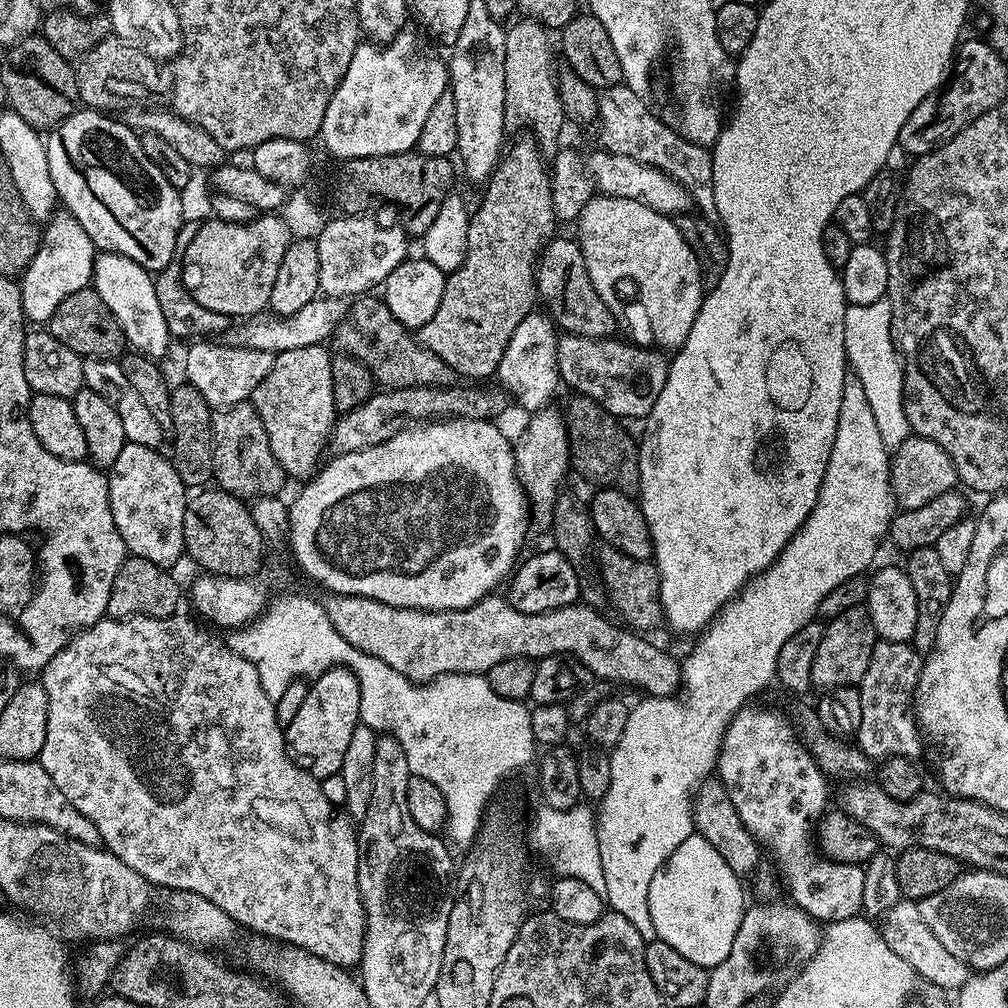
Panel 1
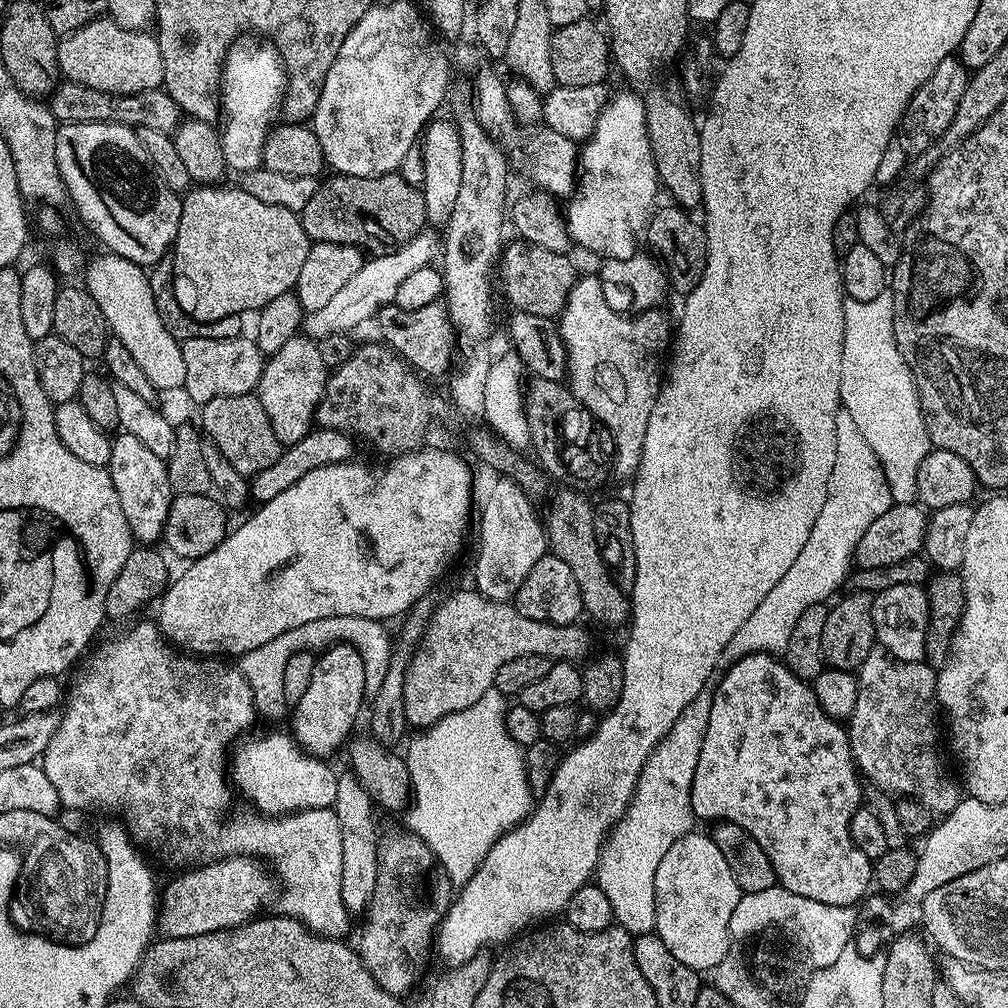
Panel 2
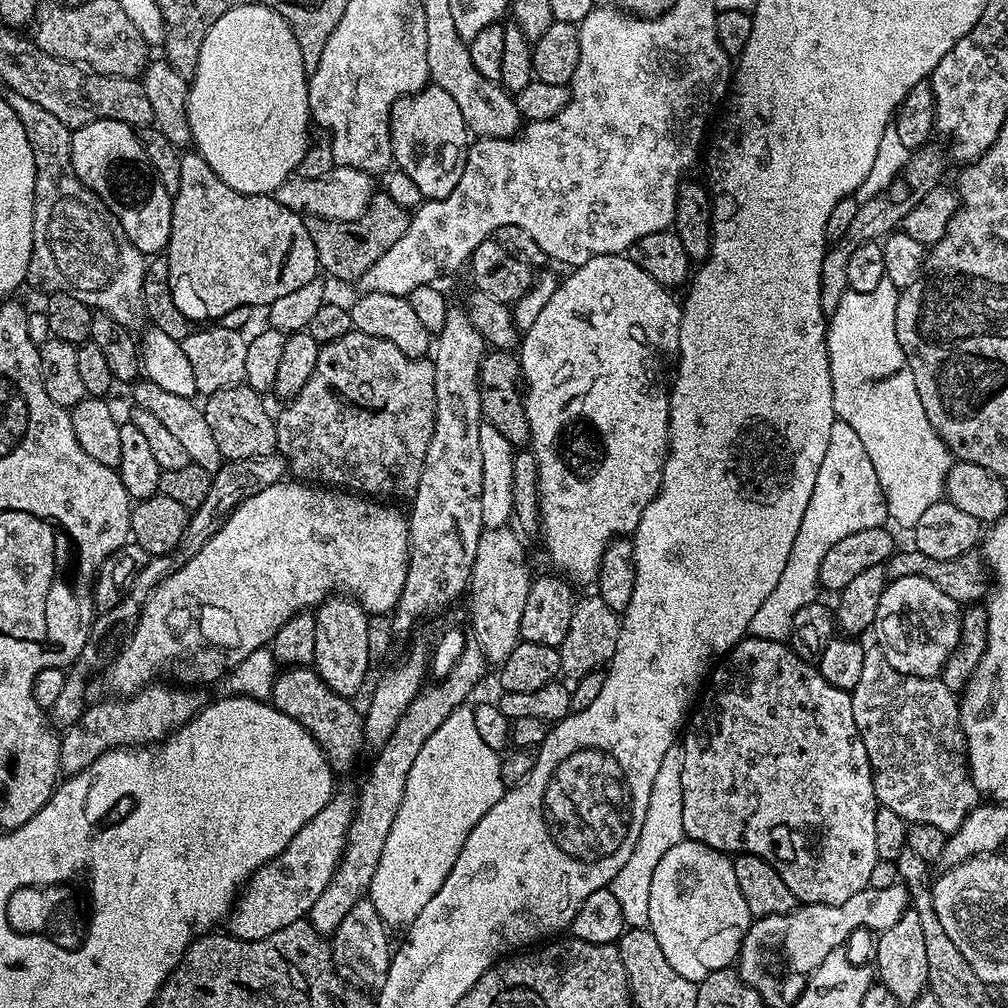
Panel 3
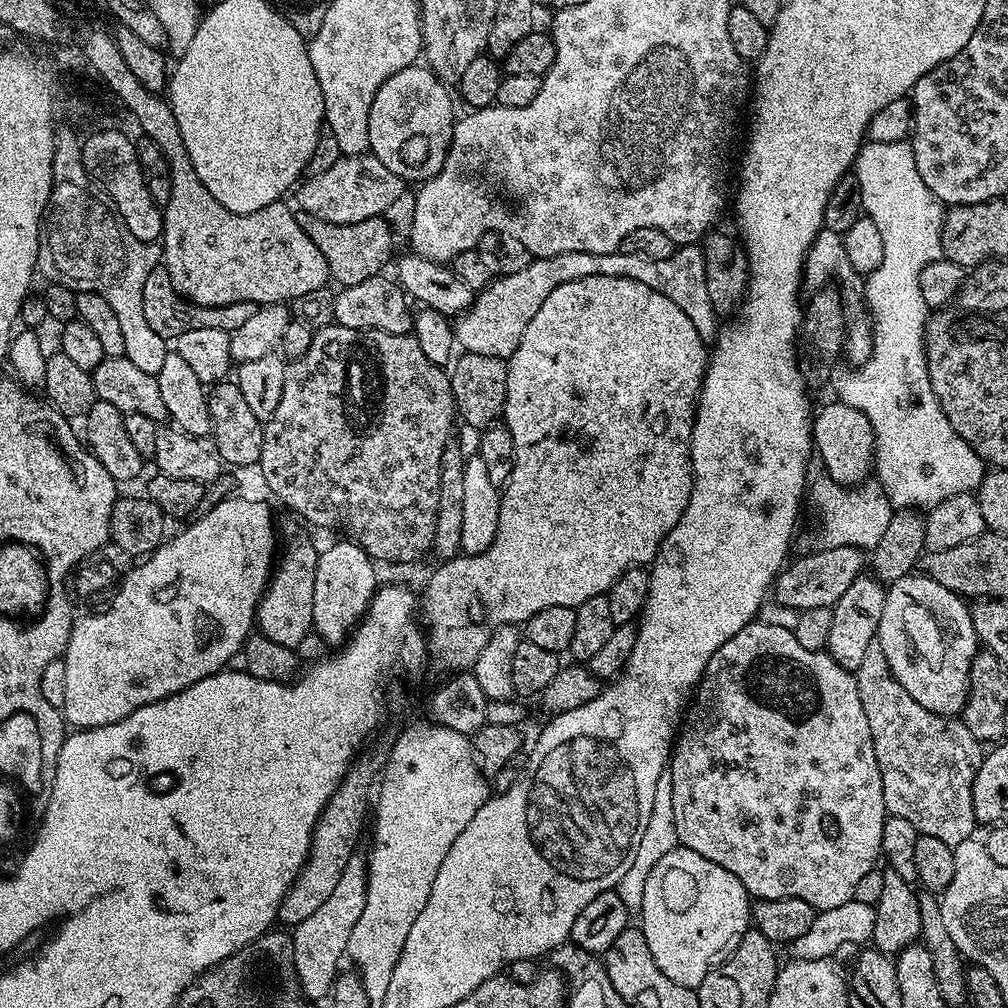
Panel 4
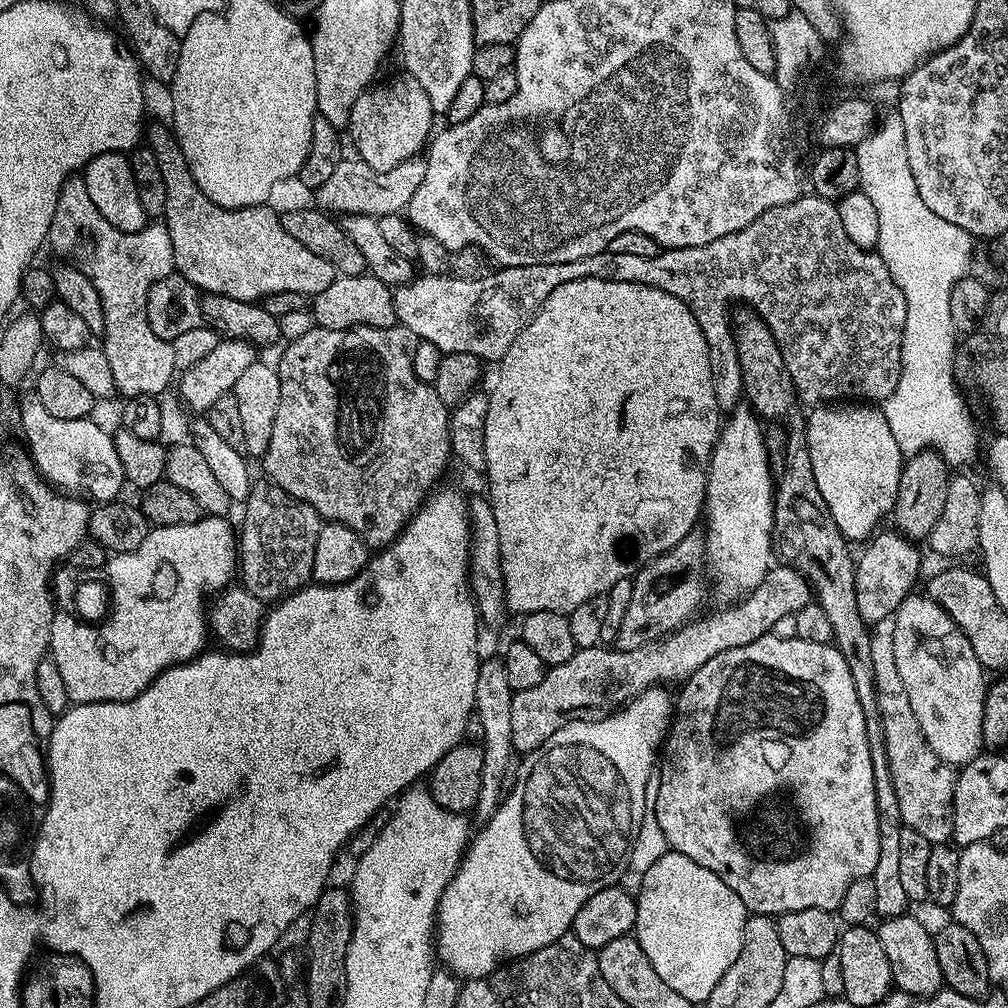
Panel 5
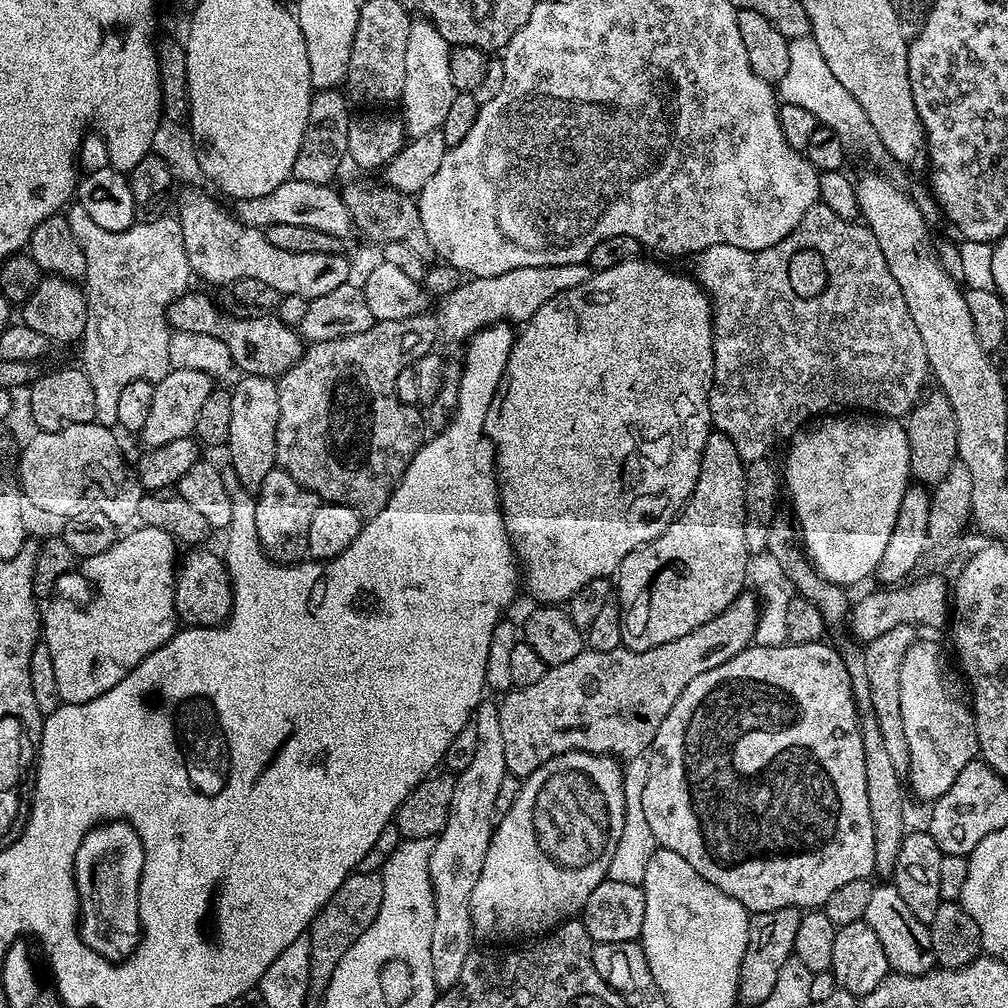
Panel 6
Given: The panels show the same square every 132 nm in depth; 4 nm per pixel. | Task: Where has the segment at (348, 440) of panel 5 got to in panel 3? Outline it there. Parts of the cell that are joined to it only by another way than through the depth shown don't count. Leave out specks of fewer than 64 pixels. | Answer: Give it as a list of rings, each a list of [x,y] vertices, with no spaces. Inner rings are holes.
[[[358,331],[347,332],[329,344],[320,345],[318,362],[314,362],[314,374],[306,378],[306,386],[296,396],[287,401],[288,404],[281,410],[276,422],[276,452],[283,456],[286,468],[292,472],[297,481],[315,482],[320,486],[339,486],[344,490],[351,490],[369,498],[392,498],[388,496],[411,497],[418,486],[418,478],[422,478],[422,470],[426,462],[426,450],[430,450],[430,438],[434,434],[434,418],[436,414],[436,398],[434,394],[434,366],[428,358],[410,358],[394,346],[394,342],[386,342],[386,338],[374,338],[370,334]],[[312,460],[316,464],[325,464],[328,468],[312,468]]]

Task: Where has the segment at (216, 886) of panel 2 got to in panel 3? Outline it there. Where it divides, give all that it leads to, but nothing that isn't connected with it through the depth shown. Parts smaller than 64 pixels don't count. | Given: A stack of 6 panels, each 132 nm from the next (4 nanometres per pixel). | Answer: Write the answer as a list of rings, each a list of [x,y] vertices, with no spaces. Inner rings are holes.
[[[333,791],[332,797],[290,838],[290,846],[282,850],[273,860],[268,860],[248,879],[239,896],[236,897],[235,904],[232,905],[230,915],[227,917],[227,931],[231,935],[237,936],[240,940],[257,940],[258,938],[270,938],[270,934],[278,934],[278,930],[286,930],[290,922],[298,922],[305,919],[311,913],[314,902],[322,898],[322,890],[330,882],[334,870],[340,865],[340,856],[344,853],[344,843],[346,834],[352,825],[352,819],[356,813],[356,796],[353,793]]]

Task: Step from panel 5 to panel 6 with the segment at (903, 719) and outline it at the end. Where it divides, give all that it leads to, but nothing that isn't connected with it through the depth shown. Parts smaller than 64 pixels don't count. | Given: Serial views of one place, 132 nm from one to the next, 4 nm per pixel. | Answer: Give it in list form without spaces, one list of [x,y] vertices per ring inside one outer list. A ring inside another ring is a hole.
[[[913,625],[894,626],[894,630],[886,630],[879,638],[874,638],[863,649],[866,658],[866,674],[870,678],[870,690],[874,702],[874,714],[878,718],[878,726],[882,726],[882,742],[886,742],[886,750],[894,766],[902,774],[908,770],[908,743],[906,730],[902,730],[902,702],[900,701],[900,671],[902,658],[906,658],[906,650],[918,639],[918,632]]]

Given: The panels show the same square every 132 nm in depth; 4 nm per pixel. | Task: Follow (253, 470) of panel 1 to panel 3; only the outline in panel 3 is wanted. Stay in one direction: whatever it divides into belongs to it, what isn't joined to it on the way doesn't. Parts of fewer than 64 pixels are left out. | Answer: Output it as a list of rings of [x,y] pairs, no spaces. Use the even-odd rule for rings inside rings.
[[[235,384],[226,390],[218,390],[210,394],[202,404],[204,417],[210,425],[210,431],[214,434],[214,442],[218,442],[218,450],[225,461],[245,460],[246,458],[260,459],[262,456],[270,456],[276,452],[276,422],[273,413],[268,413],[264,405],[265,397],[255,392],[247,384]]]

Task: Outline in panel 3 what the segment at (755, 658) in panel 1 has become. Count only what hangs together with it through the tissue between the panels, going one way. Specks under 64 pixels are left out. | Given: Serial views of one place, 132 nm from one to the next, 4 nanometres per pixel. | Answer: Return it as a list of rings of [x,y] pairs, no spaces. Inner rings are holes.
[[[838,418],[830,429],[830,446],[826,448],[822,470],[818,470],[818,482],[814,486],[810,506],[806,506],[802,526],[798,526],[798,538],[794,538],[794,546],[790,549],[790,562],[786,562],[786,570],[782,570],[778,586],[774,586],[766,602],[758,606],[748,627],[749,633],[767,640],[791,637],[794,614],[798,614],[802,606],[813,603],[817,599],[816,592],[821,591],[820,567],[830,546],[842,542],[842,538],[850,538],[850,534],[858,534],[858,530],[879,528],[887,520],[882,486],[878,486],[878,474],[874,474],[870,457],[854,429]],[[679,743],[672,744],[666,750],[666,758],[662,758],[662,766],[658,766],[658,775],[654,778],[654,790],[650,790],[650,806],[646,806],[646,822],[642,822],[642,834],[638,834],[638,842],[634,846],[634,854],[626,858],[626,866],[614,874],[610,885],[614,898],[622,909],[622,918],[628,928],[647,928],[650,922],[650,884],[654,882],[654,870],[658,870],[658,862],[662,862],[662,854],[670,850],[678,842],[686,839],[682,826],[682,758],[684,749]]]

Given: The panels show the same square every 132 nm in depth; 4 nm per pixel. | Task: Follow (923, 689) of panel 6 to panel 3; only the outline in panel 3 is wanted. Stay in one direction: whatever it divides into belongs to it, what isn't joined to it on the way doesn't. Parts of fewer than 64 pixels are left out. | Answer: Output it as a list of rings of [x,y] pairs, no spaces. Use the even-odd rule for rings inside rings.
[[[917,576],[898,578],[884,588],[874,632],[880,635],[878,644],[895,670],[906,675],[939,677],[954,646],[958,646],[961,615],[961,605],[950,594],[942,594],[934,582]]]

